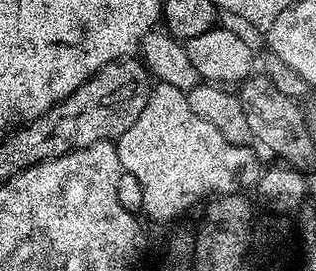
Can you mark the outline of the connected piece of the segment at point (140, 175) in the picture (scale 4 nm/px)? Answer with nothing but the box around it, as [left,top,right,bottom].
[116,82,264,223]

